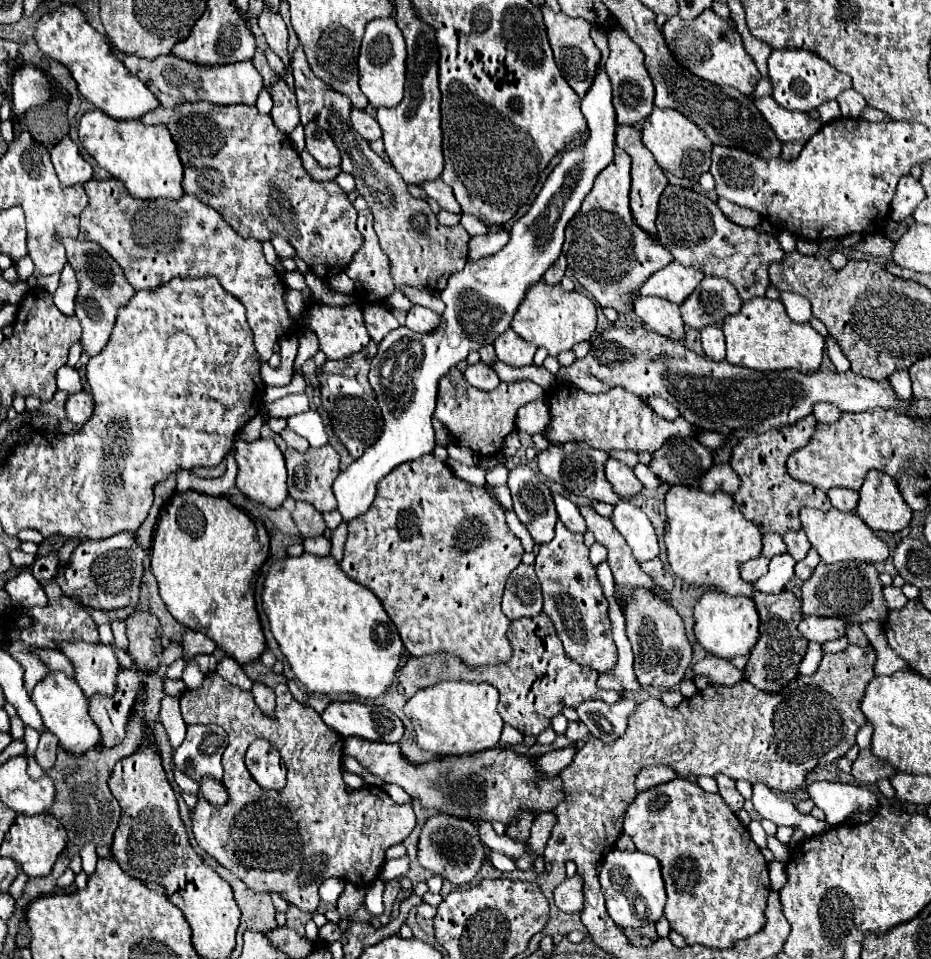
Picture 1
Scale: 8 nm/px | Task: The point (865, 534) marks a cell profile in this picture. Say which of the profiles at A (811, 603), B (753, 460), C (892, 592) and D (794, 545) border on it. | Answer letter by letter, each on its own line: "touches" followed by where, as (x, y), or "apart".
A: touches (846, 560)
B: touches (810, 507)
C: apart
D: touches (806, 536)

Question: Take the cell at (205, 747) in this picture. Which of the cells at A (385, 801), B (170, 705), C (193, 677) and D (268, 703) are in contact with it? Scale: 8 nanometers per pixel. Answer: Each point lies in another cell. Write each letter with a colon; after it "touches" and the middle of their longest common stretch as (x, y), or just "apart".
A: touches (227, 737)
B: touches (183, 738)
C: apart
D: apart

